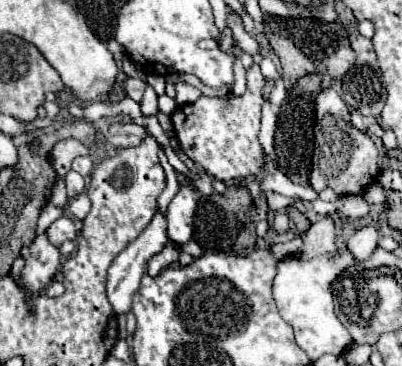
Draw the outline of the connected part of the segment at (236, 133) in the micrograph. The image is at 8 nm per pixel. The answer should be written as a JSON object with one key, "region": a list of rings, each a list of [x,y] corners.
{"region":[[[252,65],[246,71],[248,87],[244,95],[218,95],[208,97],[202,95],[196,103],[182,105],[172,113],[172,127],[176,139],[180,141],[180,149],[200,165],[210,177],[220,181],[256,177],[264,169],[264,155],[258,141],[262,105],[266,103],[262,95],[262,87],[266,83],[258,65]]]}

